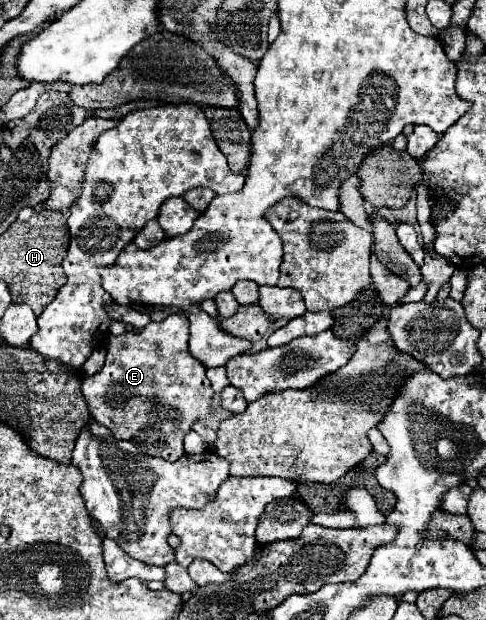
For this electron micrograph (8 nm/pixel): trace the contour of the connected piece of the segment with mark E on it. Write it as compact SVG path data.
M169 314L163 322L149 322L147 326L121 336L109 336L105 366L95 376L83 378L81 384L81 392L97 424L109 428L115 438L133 442L139 452L147 456L161 456L169 462L183 456L183 436L191 430L191 424L211 414L209 404L213 388L205 376L205 366L189 354L187 338L189 320L183 314Z

